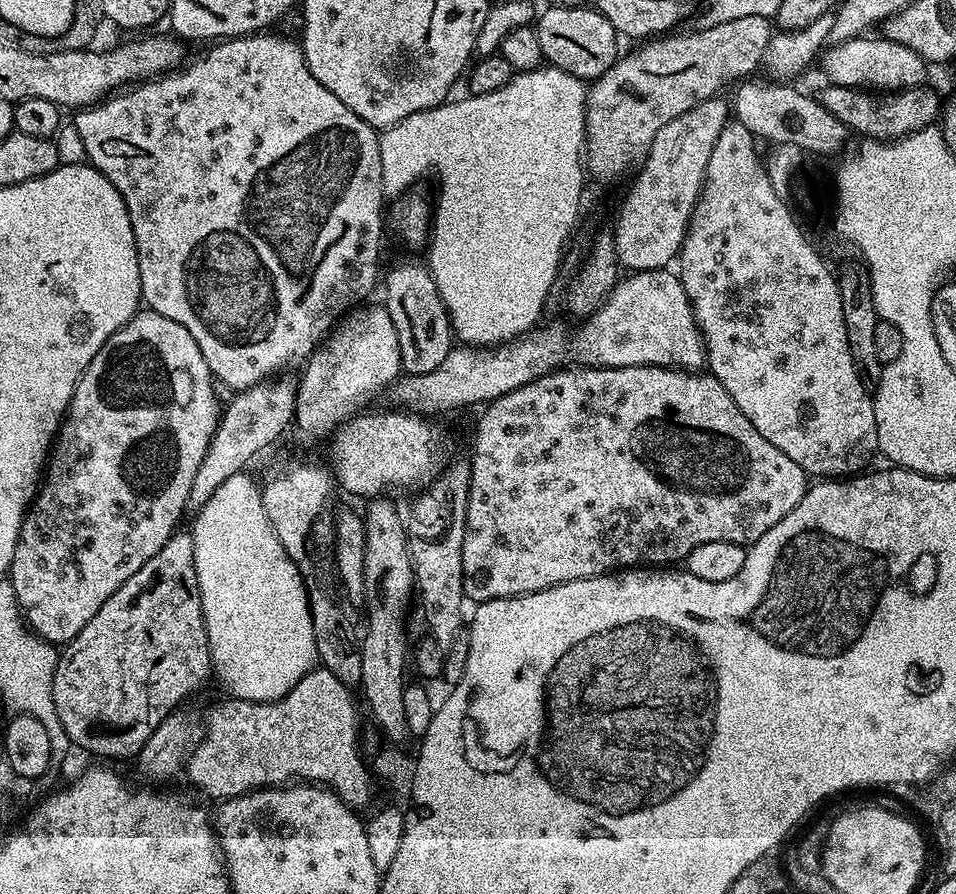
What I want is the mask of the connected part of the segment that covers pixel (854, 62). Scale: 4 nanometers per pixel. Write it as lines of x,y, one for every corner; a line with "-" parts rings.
868,38
845,39
845,44
836,44
823,53
824,72
829,76
829,81
844,84
847,88
879,90
881,93
900,92
904,88
914,88
925,83
926,62
914,50
887,38
864,39

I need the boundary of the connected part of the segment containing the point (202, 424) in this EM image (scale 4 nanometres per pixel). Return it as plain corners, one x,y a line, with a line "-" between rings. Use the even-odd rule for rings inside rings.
151,310
137,312
129,324
119,328
82,374
72,395
68,414
53,443
36,499
28,509
28,515
24,517
20,544
16,547
10,573
10,583
28,627
49,644
61,646
60,644
70,643
88,623
91,625
95,621
98,610
102,610
105,602
134,573
142,570
142,566
150,562
150,558
154,558
158,550
162,550
167,540
172,539
177,531
176,523
180,520
180,511
185,511
194,474
198,474
198,466
208,453
208,444
216,433
216,425
219,424
222,415
222,404
221,401
216,401
216,392
212,389
212,384
214,385
213,374
206,366
206,358
202,358
202,350
198,350
198,342
194,342
190,330

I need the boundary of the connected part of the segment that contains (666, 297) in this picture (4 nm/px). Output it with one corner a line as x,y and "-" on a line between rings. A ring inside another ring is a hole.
655,268
652,273
632,272
619,281
616,287
608,293
600,305
599,315
608,316
609,324
596,318
584,318
579,321
580,332
572,344
578,348
583,367
595,368
629,368
632,365
659,364
675,366
680,370
696,370
705,363
706,352
702,344
699,328
696,327
692,315
692,305
688,303
688,295
680,285
679,275
675,271

